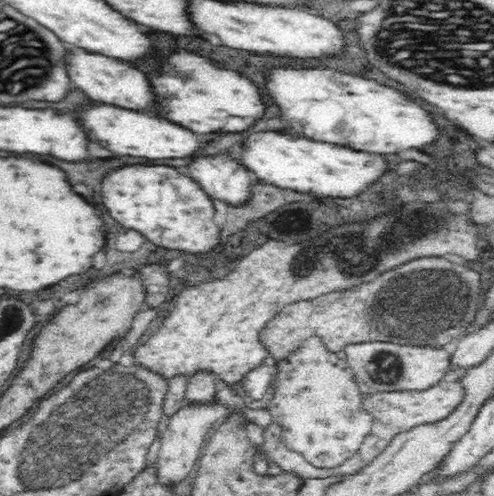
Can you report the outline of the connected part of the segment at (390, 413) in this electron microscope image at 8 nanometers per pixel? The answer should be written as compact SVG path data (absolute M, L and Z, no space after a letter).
M440 381L436 385L421 391L373 392L366 396L366 408L374 414L374 432L366 438L368 446L361 445L360 452L370 452L370 463L390 444L396 435L408 432L424 424L445 420L457 411L466 398L466 387L462 382Z

